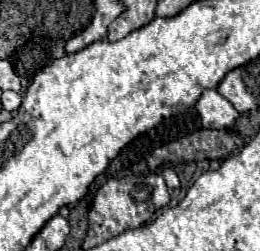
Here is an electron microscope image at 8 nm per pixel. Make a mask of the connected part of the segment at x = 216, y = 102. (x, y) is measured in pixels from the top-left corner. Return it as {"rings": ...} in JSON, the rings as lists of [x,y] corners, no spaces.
{"rings":[[[204,90],[196,102],[196,112],[200,114],[204,128],[230,128],[238,118],[236,108],[218,94],[218,90]]]}

